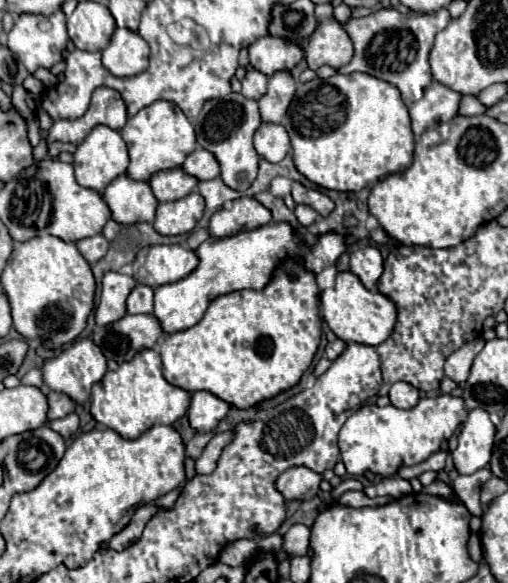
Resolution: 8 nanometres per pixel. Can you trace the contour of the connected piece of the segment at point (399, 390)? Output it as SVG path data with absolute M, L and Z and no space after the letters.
M394 383L390 387L388 397L390 397L390 403L394 407L398 407L398 409L410 409L410 407L414 407L418 403L420 393L418 393L416 387L412 387L408 383Z

